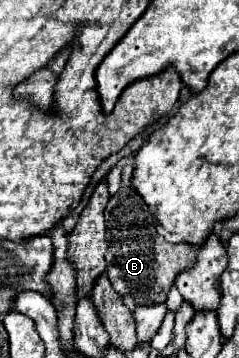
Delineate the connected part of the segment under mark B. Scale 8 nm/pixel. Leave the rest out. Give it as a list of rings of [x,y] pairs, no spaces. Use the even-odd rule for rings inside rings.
[[[120,188],[108,202],[106,210],[106,262],[108,280],[122,298],[132,298],[136,306],[152,306],[166,302],[170,288],[180,272],[194,266],[196,248],[188,244],[166,242],[154,226],[154,218],[146,208],[146,202],[134,192],[134,188]]]

